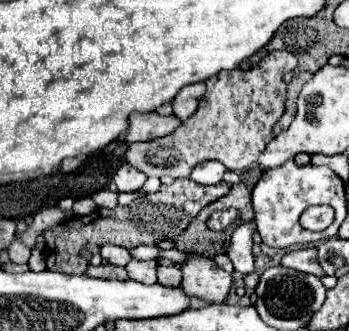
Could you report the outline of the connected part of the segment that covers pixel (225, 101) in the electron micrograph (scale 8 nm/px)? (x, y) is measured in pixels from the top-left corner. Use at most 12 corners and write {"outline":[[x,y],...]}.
{"outline":[[287,50],[207,78],[181,126],[127,148],[145,176],[245,172],[285,112]]}

